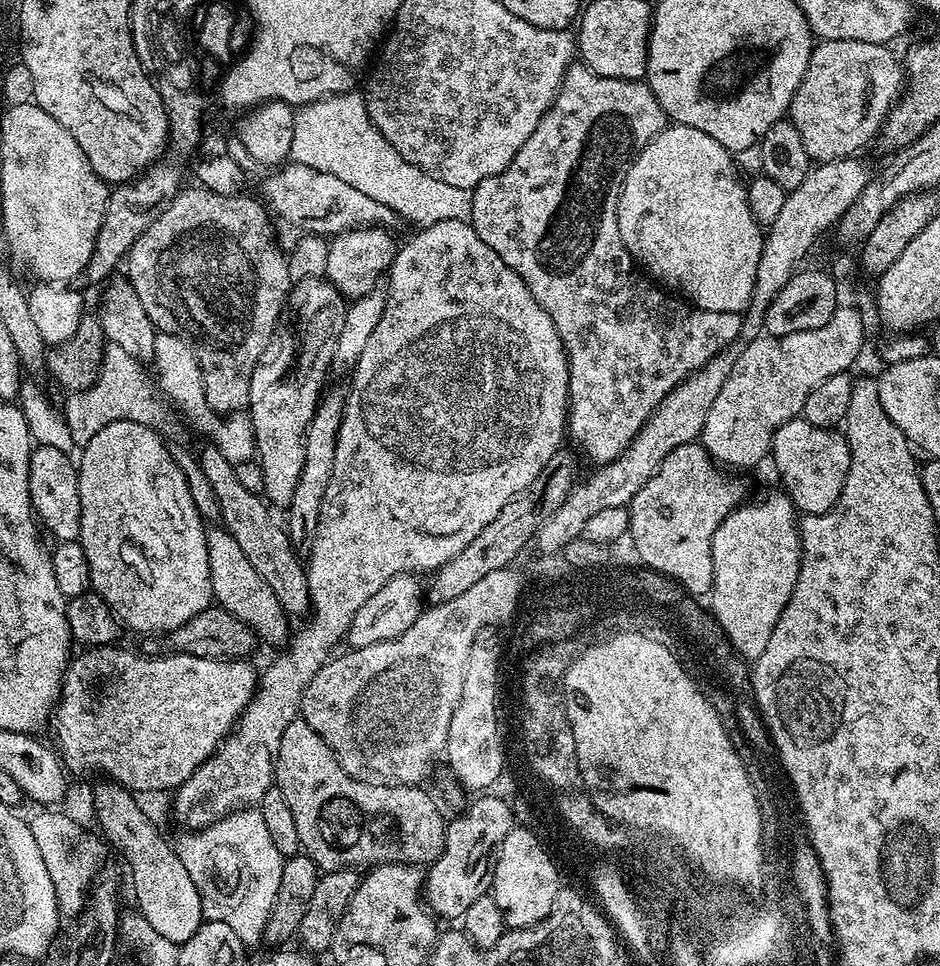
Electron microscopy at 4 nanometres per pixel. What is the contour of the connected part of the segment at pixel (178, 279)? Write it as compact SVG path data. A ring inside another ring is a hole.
M195 186L196 188L185 187L179 191L175 197L168 203L164 204L159 209L158 215L153 219L146 230L140 237L133 243L126 255L126 265L128 264L128 273L126 279L131 284L132 289L138 294L138 302L142 302L142 310L150 318L150 322L161 333L178 336L180 339L185 340L186 337L202 338L202 332L206 330L206 322L210 318L242 318L242 300L246 300L246 308L244 312L252 314L250 318L268 318L268 324L281 323L280 311L284 308L284 303L289 303L290 293L294 288L294 281L290 278L290 270L288 269L288 257L276 245L276 240L272 237L272 224L268 221L270 212L267 207L259 199L251 200L250 197L244 196L245 194L237 194L235 196L223 196L217 192L209 192L203 186Z

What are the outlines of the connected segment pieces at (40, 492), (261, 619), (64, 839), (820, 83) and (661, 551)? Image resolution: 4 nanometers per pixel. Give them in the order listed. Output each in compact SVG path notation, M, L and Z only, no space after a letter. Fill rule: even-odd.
M46 444L33 447L28 455L28 489L32 511L42 525L43 531L56 536L57 541L80 538L82 526L80 473L72 458L69 453Z
M212 526L206 531L206 550L215 603L248 624L263 643L265 640L268 644L283 645L290 636L290 627L284 621L284 607L278 602L274 590L266 586L266 578L262 578L262 574L250 566L250 558L242 554L242 546L234 542L227 528Z
M40 810L36 817L31 817L34 842L38 842L38 850L42 850L46 870L50 870L50 880L54 882L61 917L76 918L85 911L90 889L101 871L99 868L104 860L105 845L99 839L96 841L90 833L83 832L70 817L52 811L56 810Z
M820 40L812 49L806 74L794 94L788 116L801 135L802 145L812 162L843 160L857 155L859 148L875 141L884 126L884 119L901 99L906 73L891 47L853 40Z
M703 443L683 444L666 454L666 458L660 463L660 469L632 499L628 513L630 541L632 540L637 554L640 555L639 563L653 568L655 572L666 574L690 596L697 598L707 597L712 591L714 530L718 530L721 522L728 517L729 511L741 507L745 499L743 482L727 474L732 475L712 459L712 455L704 449Z

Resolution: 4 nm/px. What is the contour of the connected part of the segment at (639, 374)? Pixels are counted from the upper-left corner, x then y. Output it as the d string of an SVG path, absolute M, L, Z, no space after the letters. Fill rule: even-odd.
M573 62L566 70L560 83L560 89L552 100L552 107L538 122L534 134L526 138L522 150L514 154L510 166L502 170L502 174L486 178L478 182L478 186L471 189L472 194L472 229L526 282L530 294L534 294L536 301L550 314L558 334L564 343L564 352L568 355L568 423L567 435L577 444L575 447L592 466L614 462L630 446L632 439L640 433L642 426L654 414L656 407L680 385L687 376L698 371L706 362L710 362L718 353L733 347L735 340L741 339L740 325L742 316L739 312L711 312L693 306L681 299L679 295L668 290L662 292L644 292L644 284L640 281L637 265L631 256L624 251L624 243L618 230L618 202L628 167L635 160L637 154L643 150L666 127L666 115L658 98L652 93L644 80L623 80L622 78L606 78L599 76L583 62Z

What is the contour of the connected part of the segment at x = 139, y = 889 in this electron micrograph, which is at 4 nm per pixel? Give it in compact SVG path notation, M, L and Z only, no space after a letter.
M104 782L92 792L92 808L96 811L96 820L100 823L100 828L104 831L103 839L109 845L120 848L124 855L124 860L128 863L128 872L132 875L132 888L136 891L136 904L138 914L162 934L162 938L170 938L170 942L182 945L194 935L204 920L204 911L200 905L200 895L194 886L194 881L190 879L190 873L186 871L186 866L182 866L182 858L178 858L175 847L167 840L162 833L156 829L156 824L140 809L140 804L135 795L129 789L115 782Z

